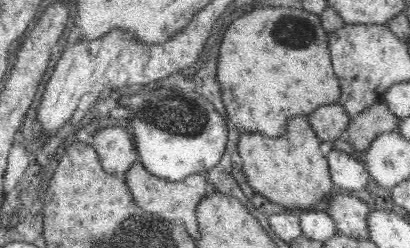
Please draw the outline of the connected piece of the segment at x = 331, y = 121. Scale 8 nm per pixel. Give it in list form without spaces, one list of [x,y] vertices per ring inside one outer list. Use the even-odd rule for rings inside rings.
[[[340,103],[322,105],[318,107],[318,111],[310,115],[313,130],[322,142],[334,142],[336,139],[345,138],[345,130],[350,119],[351,116]]]

